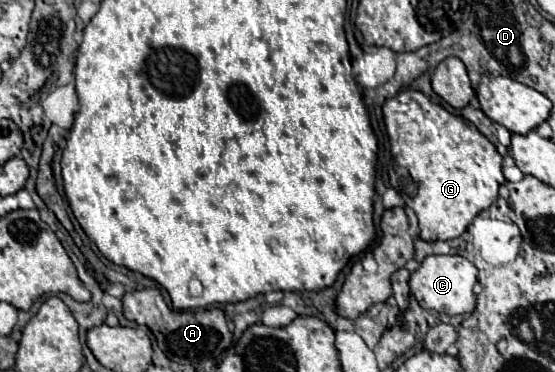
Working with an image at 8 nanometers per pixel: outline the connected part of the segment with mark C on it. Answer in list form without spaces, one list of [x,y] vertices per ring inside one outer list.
[[[430,255],[426,257],[420,267],[410,275],[410,289],[416,301],[424,309],[432,309],[446,315],[468,315],[476,307],[474,283],[476,283],[476,267],[460,257],[460,255]]]

